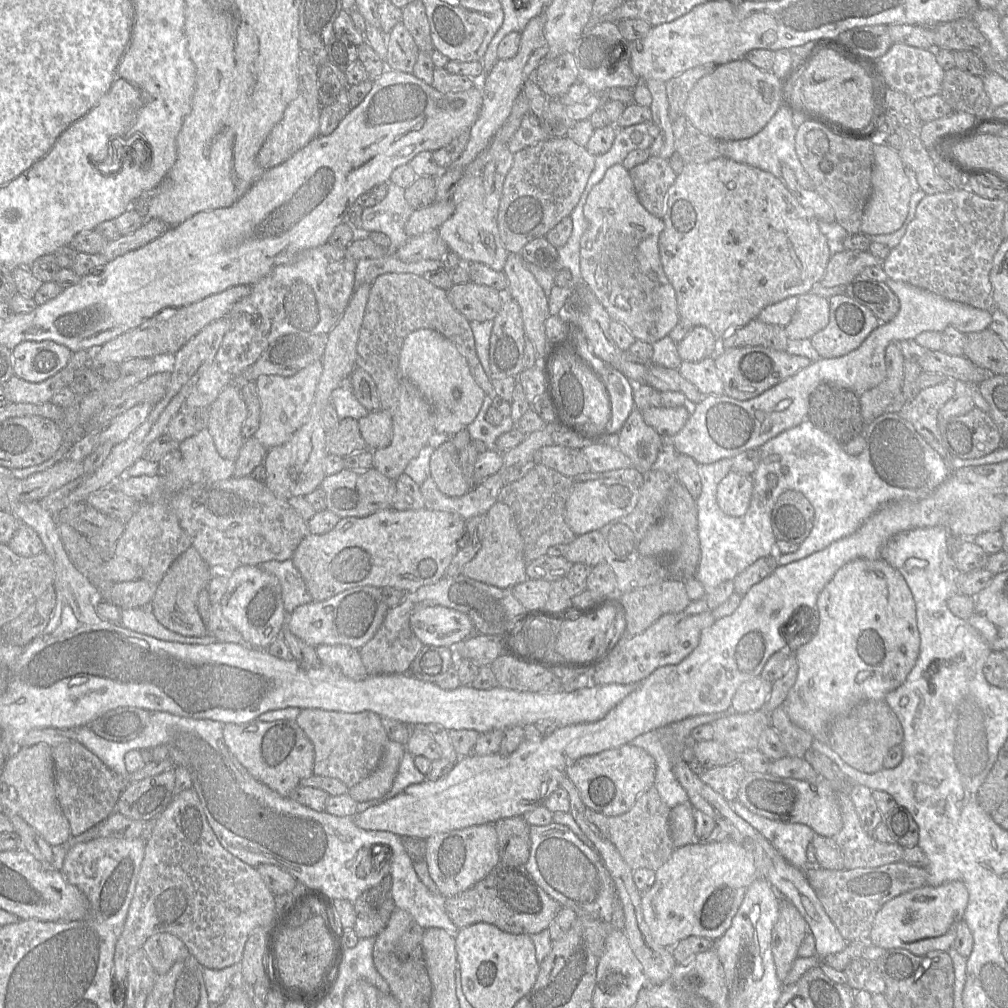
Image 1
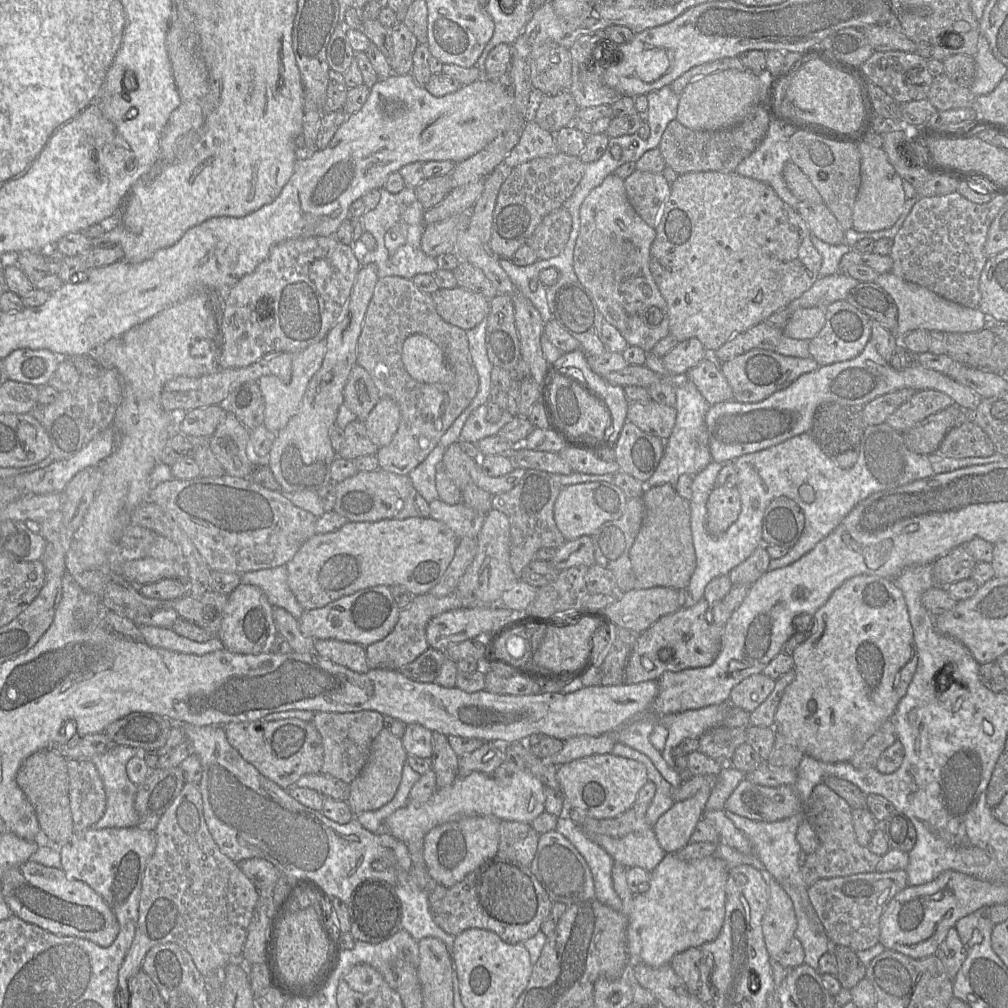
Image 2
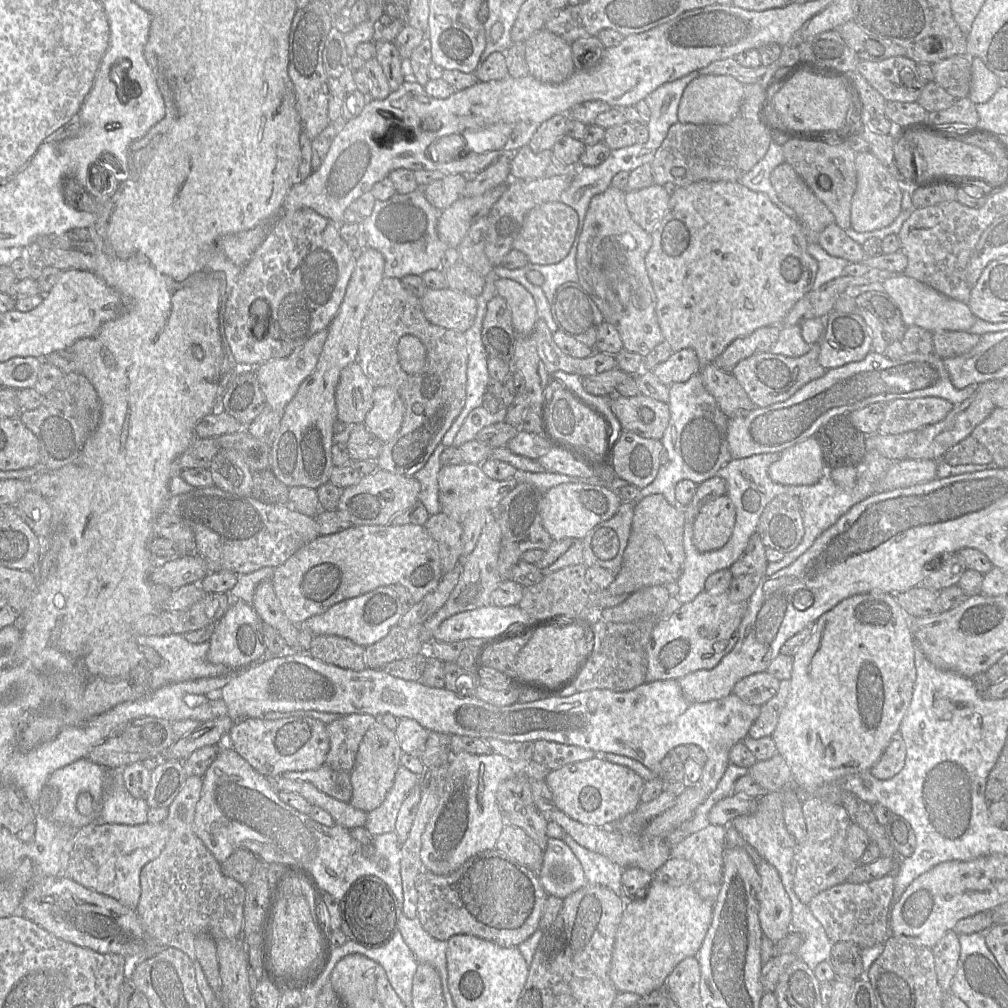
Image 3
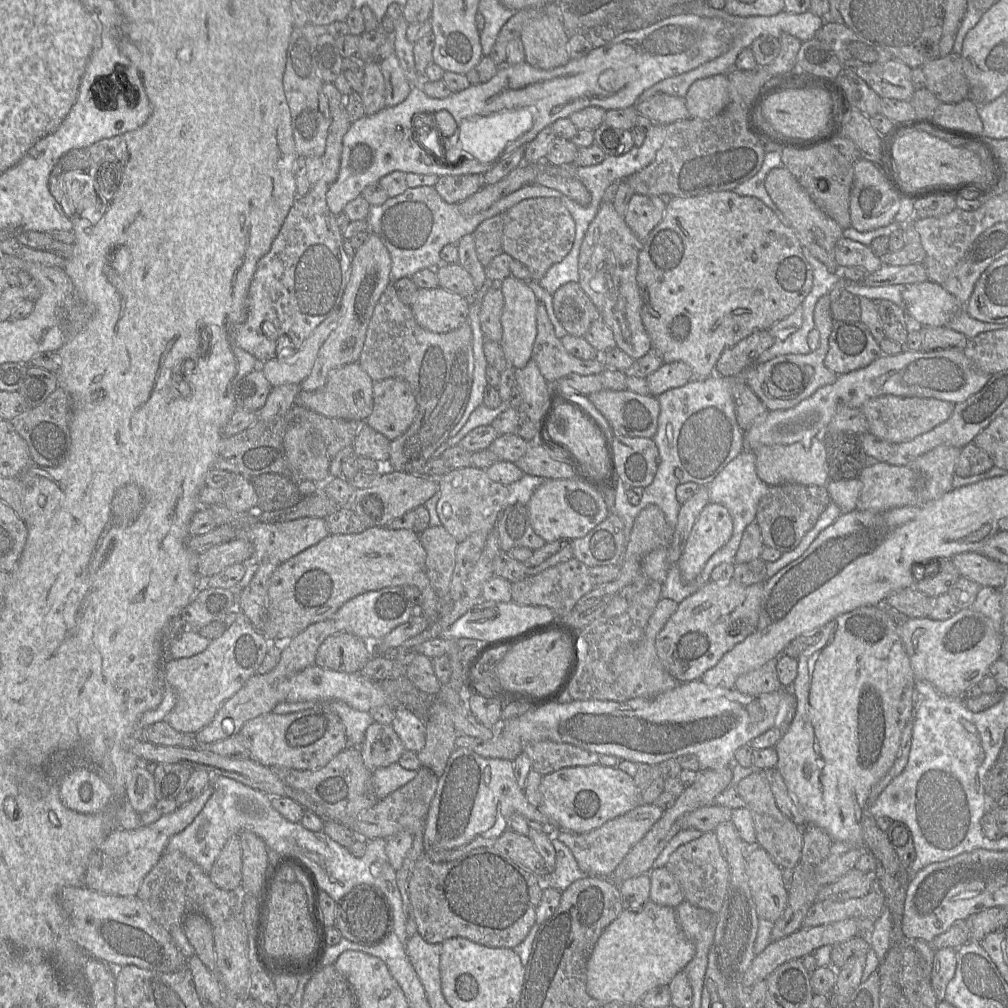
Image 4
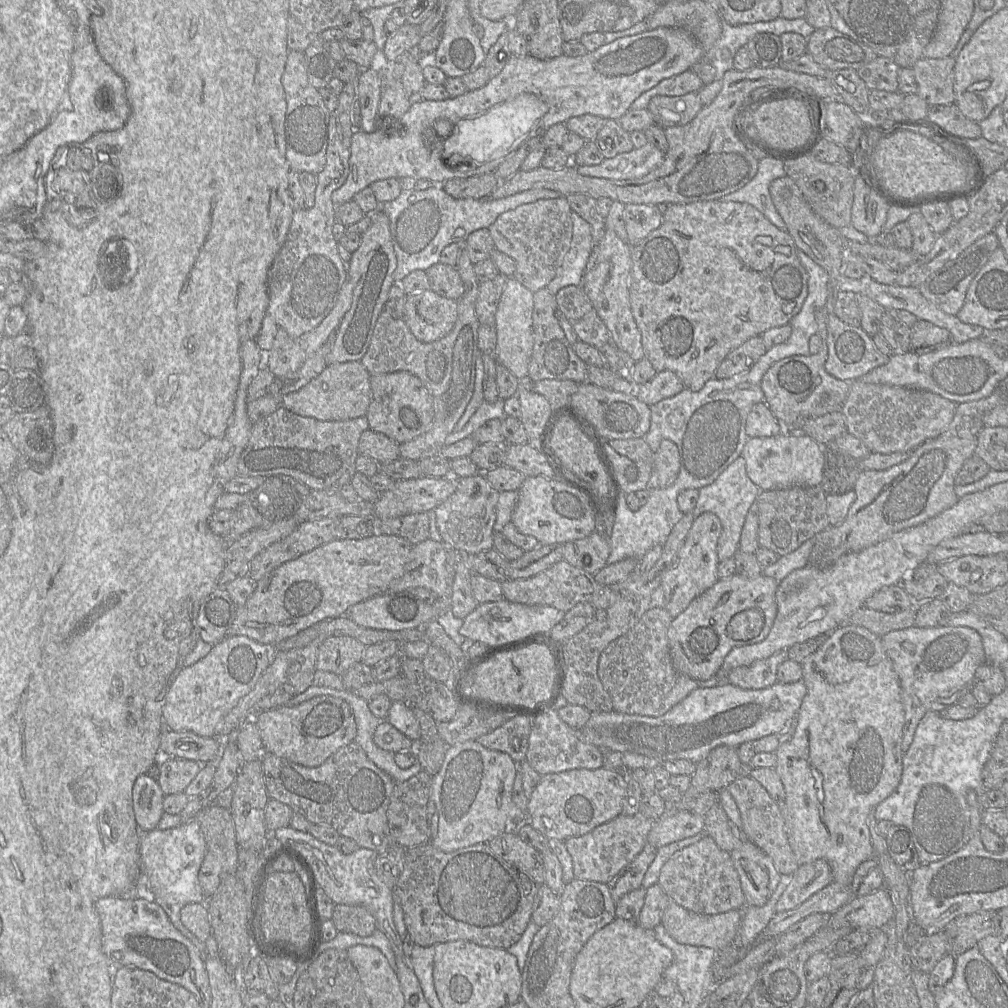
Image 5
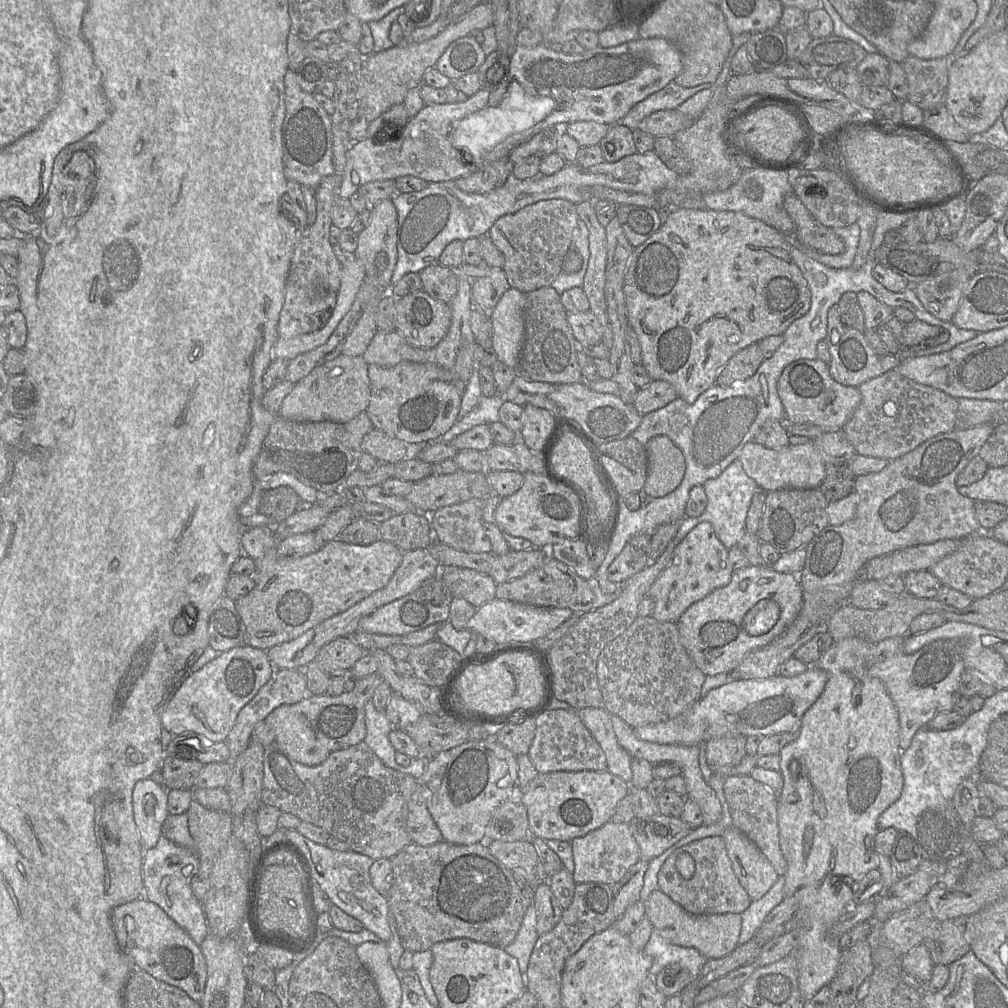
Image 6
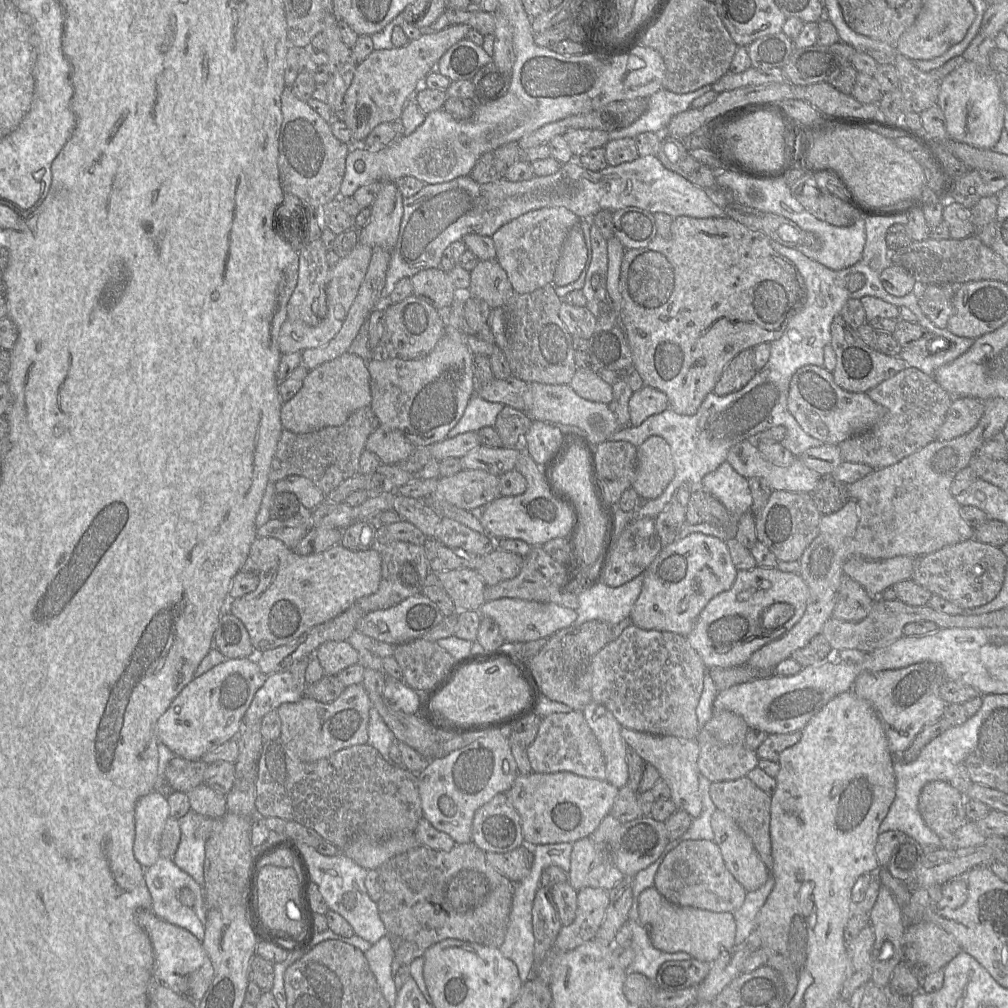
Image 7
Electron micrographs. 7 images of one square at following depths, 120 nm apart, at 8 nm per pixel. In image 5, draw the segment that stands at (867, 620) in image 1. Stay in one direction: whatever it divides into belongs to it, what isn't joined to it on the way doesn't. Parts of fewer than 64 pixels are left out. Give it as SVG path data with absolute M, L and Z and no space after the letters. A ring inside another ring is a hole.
M841 625L834 629L829 634L827 640L815 652L810 654L801 665L802 680L807 687L807 693L797 714L795 733L790 740L782 743L775 751L777 756L775 770L784 785L786 793L783 817L785 819L788 840L799 865L810 863L817 859L824 859L830 865L833 881L843 885L850 885L857 867L863 861L874 857L868 828L868 815L871 810L875 809L880 802L889 797L897 789L901 780L903 758L901 744L904 727L904 706L900 682L892 661L883 648L881 637L857 625Z

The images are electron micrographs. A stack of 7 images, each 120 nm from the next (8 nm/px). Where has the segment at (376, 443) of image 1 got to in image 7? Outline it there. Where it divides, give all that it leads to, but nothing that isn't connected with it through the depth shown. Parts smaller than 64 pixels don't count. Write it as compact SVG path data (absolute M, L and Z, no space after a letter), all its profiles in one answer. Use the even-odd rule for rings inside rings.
M445 326L445 333L434 349L415 360L388 358L370 360L370 408L380 426L401 431L415 446L442 441L457 424L474 393L473 354L461 330Z

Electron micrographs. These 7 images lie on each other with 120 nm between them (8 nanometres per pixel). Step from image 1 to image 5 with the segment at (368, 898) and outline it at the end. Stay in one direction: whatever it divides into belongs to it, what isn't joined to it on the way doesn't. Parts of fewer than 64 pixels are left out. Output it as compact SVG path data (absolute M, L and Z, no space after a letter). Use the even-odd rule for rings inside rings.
M336 904L332 921L338 932L370 936L377 928L374 916L362 905Z

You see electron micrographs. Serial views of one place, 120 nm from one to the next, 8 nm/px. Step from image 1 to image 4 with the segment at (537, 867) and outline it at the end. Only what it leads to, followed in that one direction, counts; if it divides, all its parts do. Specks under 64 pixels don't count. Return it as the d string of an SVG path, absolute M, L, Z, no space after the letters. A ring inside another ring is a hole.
M563 848L556 851L556 864L554 871L544 877L539 877L544 886L553 887L563 892L574 881L587 876L578 866L570 849L565 852Z

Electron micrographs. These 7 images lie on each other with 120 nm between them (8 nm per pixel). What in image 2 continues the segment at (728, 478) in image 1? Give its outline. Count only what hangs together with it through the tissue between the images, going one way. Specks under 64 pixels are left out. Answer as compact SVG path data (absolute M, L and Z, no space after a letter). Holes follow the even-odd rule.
M737 486L715 487L707 500L705 527L714 537L725 533L738 519L741 512L741 496Z

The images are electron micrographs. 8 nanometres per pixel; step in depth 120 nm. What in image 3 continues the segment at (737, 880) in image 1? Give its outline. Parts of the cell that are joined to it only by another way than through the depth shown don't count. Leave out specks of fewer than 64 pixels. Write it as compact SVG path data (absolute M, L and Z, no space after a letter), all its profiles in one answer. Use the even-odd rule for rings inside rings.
M653 878L642 898L625 900L610 969L618 992L640 996L665 987L674 967L683 959L698 956L709 929L714 902L701 898L692 885L670 886Z

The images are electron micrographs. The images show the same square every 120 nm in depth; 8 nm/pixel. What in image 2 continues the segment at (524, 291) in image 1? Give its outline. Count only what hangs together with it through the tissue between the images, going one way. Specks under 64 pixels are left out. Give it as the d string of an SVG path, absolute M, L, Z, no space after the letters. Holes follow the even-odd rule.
M518 289L514 291L511 298L514 305L515 326L520 342L521 359L528 364L532 379L540 384L542 374L547 366L540 345L545 323L539 311Z

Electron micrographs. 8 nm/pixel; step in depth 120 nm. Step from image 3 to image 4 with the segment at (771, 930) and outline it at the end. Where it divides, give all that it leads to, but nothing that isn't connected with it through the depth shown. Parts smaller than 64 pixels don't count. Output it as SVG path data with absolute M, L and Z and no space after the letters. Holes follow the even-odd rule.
M753 845L749 846L747 875L758 917L774 923L784 912L788 901L782 868L765 849Z

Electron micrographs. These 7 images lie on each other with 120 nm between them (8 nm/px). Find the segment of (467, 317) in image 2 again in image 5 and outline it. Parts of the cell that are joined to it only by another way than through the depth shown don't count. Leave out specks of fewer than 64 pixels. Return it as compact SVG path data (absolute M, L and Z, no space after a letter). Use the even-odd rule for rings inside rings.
M425 290L407 296L403 320L417 340L430 343L453 329L457 307L456 300Z

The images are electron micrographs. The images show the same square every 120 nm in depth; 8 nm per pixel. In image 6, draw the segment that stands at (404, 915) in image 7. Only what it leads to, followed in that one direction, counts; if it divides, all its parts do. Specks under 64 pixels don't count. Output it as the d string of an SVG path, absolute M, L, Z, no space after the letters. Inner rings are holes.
M441 841L426 847L411 842L391 858L391 864L391 888L387 897L389 914L396 923L401 945L412 953L457 938L504 949L514 941L529 906L535 902L535 887L523 873L508 869L495 858L487 842L457 845Z

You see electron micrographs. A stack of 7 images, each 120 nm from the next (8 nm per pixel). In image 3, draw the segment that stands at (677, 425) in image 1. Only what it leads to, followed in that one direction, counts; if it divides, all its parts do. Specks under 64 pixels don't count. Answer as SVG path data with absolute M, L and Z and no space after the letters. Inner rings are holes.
M642 393L631 397L614 394L610 408L622 431L631 431L644 438L661 440L670 420L668 403Z

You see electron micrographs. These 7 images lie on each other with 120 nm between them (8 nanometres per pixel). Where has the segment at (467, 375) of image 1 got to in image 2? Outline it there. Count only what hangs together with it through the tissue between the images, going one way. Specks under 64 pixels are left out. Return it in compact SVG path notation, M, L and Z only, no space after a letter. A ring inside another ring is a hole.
M416 333L406 338L402 362L408 374L418 382L450 383L454 379L442 350L423 334Z

